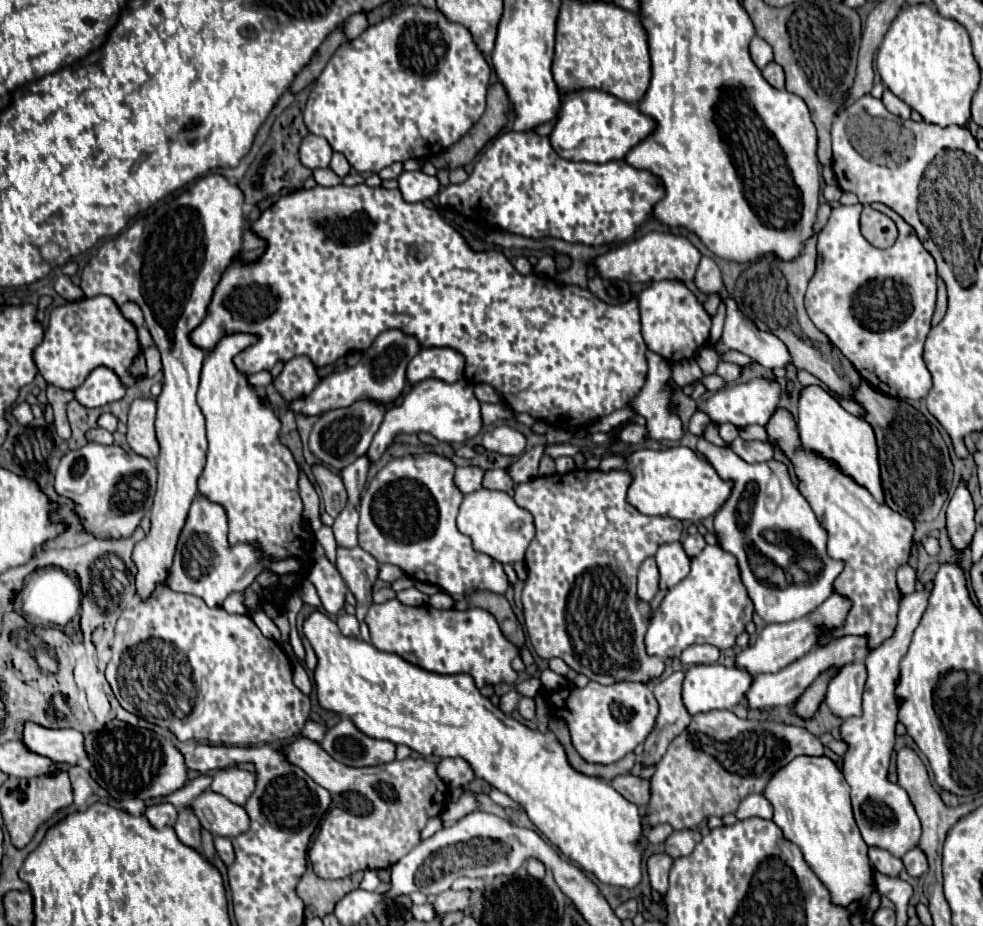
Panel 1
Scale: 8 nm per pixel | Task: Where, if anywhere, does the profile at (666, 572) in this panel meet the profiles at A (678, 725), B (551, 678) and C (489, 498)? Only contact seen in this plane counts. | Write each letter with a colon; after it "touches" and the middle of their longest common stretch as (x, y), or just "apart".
A: apart
B: apart
C: apart

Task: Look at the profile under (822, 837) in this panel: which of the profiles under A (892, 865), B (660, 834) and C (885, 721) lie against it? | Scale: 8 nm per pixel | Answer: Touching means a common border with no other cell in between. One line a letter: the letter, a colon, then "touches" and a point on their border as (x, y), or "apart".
A: touches (868, 857)
B: apart
C: touches (851, 803)

